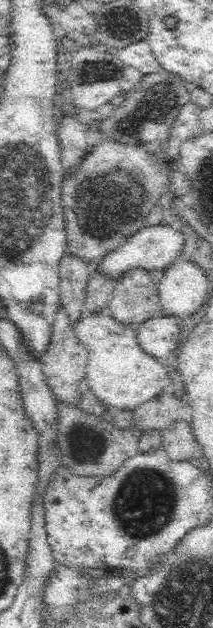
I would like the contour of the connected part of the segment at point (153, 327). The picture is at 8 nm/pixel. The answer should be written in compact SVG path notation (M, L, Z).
M161 312L135 325L142 349L162 359L172 354L187 334L183 323L172 313Z

